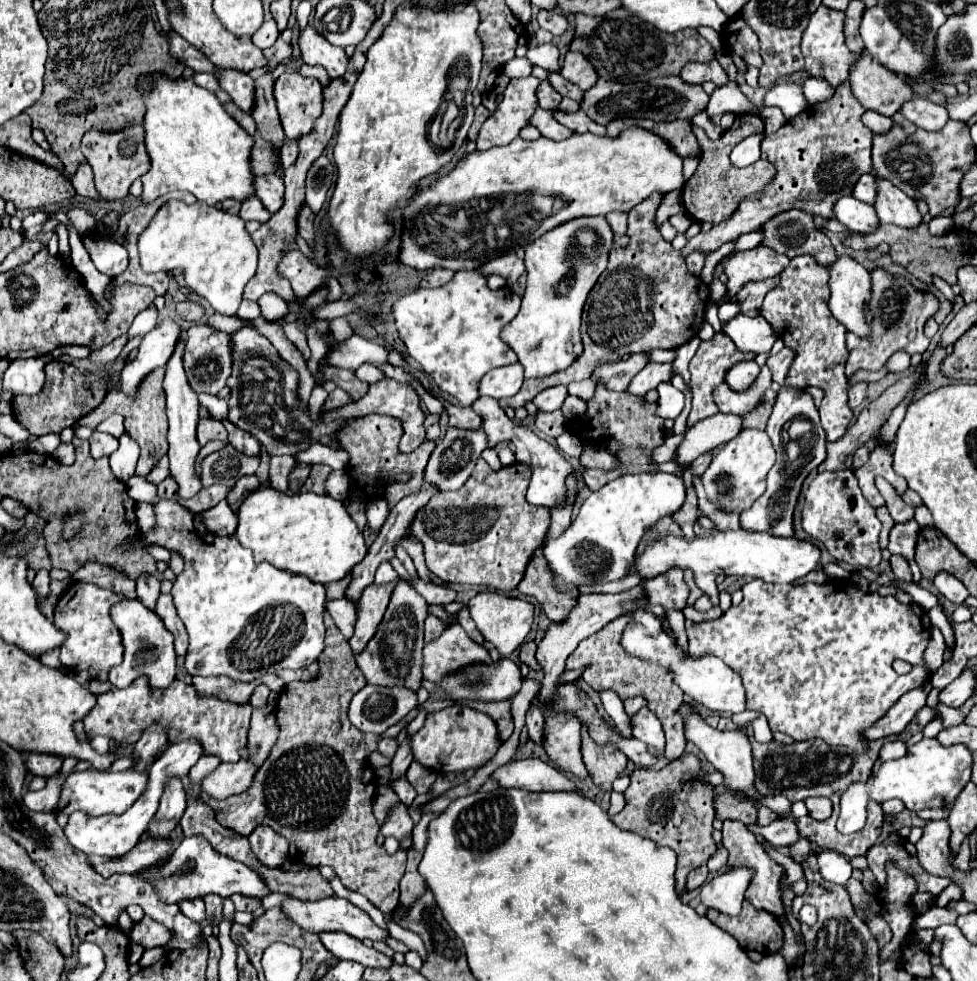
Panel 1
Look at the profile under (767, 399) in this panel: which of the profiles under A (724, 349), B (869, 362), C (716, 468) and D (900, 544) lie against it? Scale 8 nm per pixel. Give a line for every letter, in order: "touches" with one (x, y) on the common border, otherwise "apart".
A: apart
B: apart
C: touches (753, 428)
D: apart

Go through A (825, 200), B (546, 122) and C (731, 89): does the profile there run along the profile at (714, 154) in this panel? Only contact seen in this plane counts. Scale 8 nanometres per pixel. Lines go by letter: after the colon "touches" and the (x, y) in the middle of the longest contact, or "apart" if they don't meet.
A: touches (752, 196)
B: apart
C: touches (747, 112)

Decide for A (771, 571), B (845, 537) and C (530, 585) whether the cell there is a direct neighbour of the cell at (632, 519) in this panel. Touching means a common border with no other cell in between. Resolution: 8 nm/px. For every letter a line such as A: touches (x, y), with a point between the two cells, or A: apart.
A: touches (631, 563)
B: apart
C: touches (549, 566)

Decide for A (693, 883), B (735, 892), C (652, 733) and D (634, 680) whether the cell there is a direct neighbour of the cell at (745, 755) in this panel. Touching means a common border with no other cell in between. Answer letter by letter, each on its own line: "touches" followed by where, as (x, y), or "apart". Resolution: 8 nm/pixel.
A: apart
B: apart
C: apart
D: touches (684, 721)

